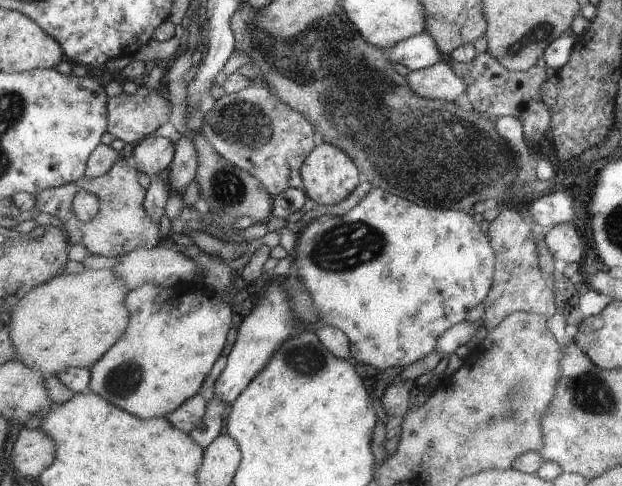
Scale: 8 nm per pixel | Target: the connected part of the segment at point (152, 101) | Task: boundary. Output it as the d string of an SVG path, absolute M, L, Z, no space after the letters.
M142 84L131 96L121 93L108 99L108 132L124 144L153 135L168 116L167 100Z

